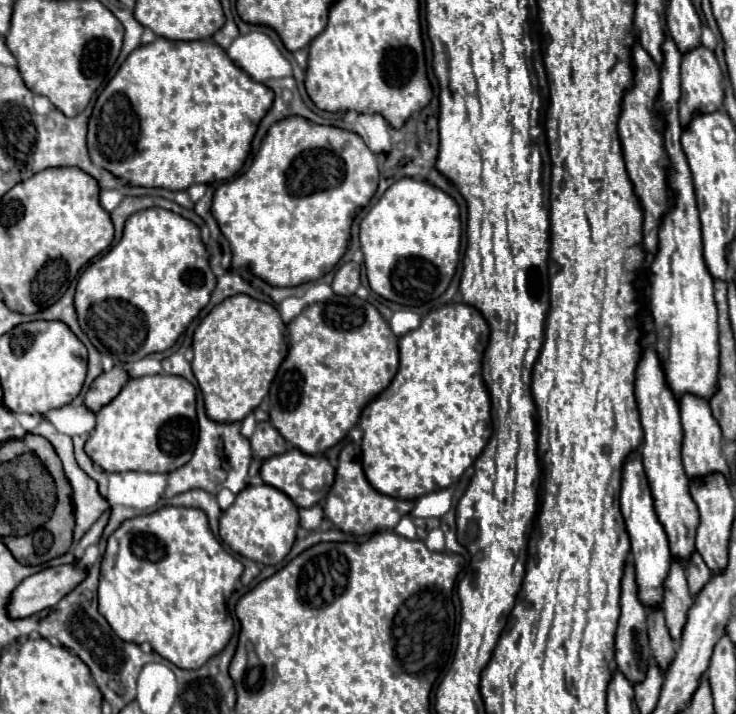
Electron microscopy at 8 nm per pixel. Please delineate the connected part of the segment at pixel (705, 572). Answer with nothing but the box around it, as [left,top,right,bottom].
[685,551,711,595]

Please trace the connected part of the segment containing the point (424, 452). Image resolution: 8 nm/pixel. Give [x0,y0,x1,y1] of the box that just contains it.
[359,305,491,501]

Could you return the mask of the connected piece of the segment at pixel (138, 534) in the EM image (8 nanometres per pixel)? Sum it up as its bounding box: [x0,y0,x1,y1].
[99,505,243,669]

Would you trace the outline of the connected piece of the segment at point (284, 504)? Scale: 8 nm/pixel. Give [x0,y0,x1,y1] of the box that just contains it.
[219,485,299,565]

